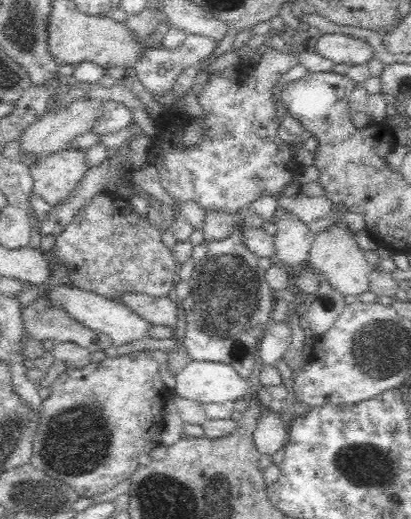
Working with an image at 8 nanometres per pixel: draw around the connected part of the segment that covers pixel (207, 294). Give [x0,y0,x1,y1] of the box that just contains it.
[182,223,275,381]

